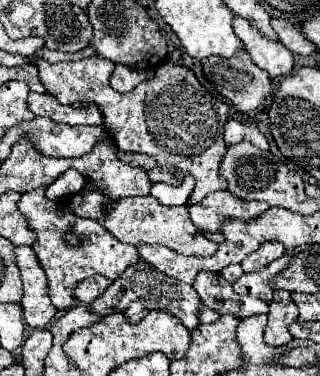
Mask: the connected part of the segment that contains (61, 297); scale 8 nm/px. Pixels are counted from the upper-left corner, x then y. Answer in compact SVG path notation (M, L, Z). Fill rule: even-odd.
M47 187L23 193L17 207L27 219L29 227L35 231L37 241L33 245L33 251L47 275L49 281L49 297L57 309L69 309L75 303L73 287L77 281L83 281L85 277L91 277L95 273L107 275L107 277L119 277L129 265L139 261L139 253L133 245L121 243L117 237L113 237L105 227L101 227L97 221L91 219L79 219L75 217L67 205L61 205L59 201L51 201L45 197ZM63 233L83 233L89 239L89 245L85 247L71 247L65 245Z

